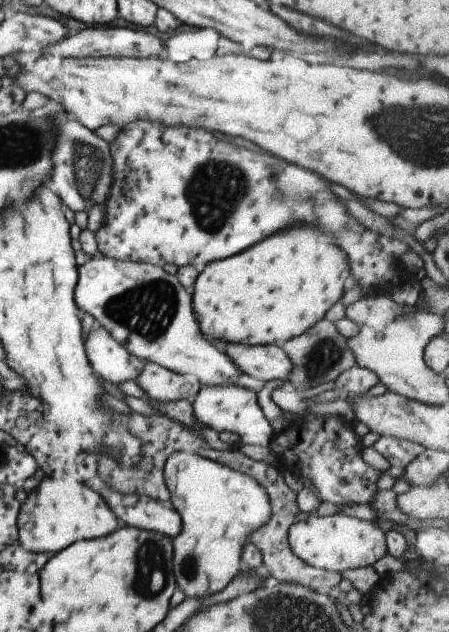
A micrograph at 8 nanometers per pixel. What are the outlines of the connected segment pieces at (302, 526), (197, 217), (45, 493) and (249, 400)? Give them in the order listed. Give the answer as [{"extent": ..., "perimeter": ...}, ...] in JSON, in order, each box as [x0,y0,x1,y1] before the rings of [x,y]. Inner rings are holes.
[{"extent":[288,510,388,574],"perimeter":[[[325,510],[292,524],[288,541],[292,553],[309,566],[340,574],[346,570],[372,567],[388,553],[386,533],[374,522]]]},{"extent":[93,122,413,298],"perimeter":[[[132,122],[128,128],[124,126],[116,142],[108,146],[112,148],[114,156],[112,184],[105,202],[108,217],[103,228],[98,233],[93,232],[98,250],[104,257],[152,263],[159,267],[165,264],[176,264],[178,267],[192,265],[202,272],[206,264],[240,254],[256,242],[294,224],[316,224],[328,236],[330,222],[330,238],[340,250],[344,248],[350,262],[349,282],[360,282],[364,290],[372,290],[374,296],[370,298],[378,295],[390,297],[394,287],[400,288],[413,279],[400,259],[394,258],[394,254],[390,254],[378,242],[380,234],[352,218],[346,210],[346,204],[340,202],[332,192],[330,184],[302,166],[288,164],[270,154],[234,146],[200,128],[166,126],[160,122]],[[114,166],[132,166],[130,176],[116,174]]]},{"extent":[18,478,118,555],"perimeter":[[[46,478],[36,490],[27,495],[22,495],[24,503],[21,504],[18,516],[19,544],[26,551],[34,555],[56,555],[77,541],[90,541],[109,536],[118,529],[118,519],[108,510],[103,498],[92,488],[72,480],[72,478]]]},{"extent":[192,384,276,446],"perimeter":[[[239,384],[202,386],[192,401],[194,419],[210,430],[211,439],[220,432],[234,432],[244,444],[272,446],[276,433],[258,405],[257,394]]]}]

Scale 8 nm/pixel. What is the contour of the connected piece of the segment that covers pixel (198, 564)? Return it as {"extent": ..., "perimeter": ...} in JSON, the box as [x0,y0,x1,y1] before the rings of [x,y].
{"extent":[163,452,273,597],"perimeter":[[[174,452],[165,463],[163,478],[170,494],[171,506],[180,514],[182,529],[179,536],[172,538],[173,572],[177,587],[186,597],[202,597],[222,591],[241,572],[241,557],[248,538],[264,527],[273,516],[271,497],[264,485],[246,473],[229,468],[227,465],[209,460],[198,453]]]}

